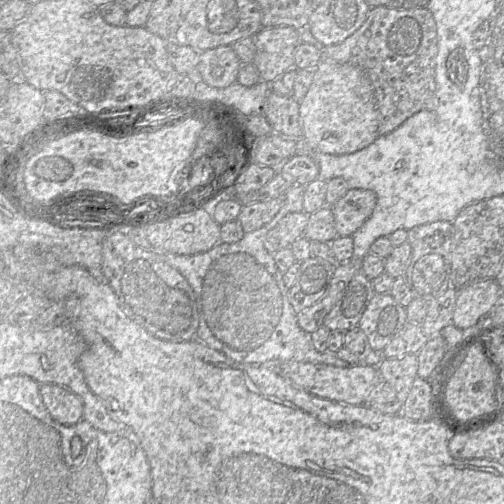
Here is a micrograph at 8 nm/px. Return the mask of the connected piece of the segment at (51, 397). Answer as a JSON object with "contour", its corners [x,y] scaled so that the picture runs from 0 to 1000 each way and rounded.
{"contour":[[[83,760],[77,776],[103,829],[129,843],[165,831],[165,800],[141,774],[109,760]]]}

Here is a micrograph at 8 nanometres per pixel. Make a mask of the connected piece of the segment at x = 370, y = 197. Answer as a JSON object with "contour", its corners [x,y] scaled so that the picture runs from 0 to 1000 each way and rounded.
{"contour":[[[692,375],[659,409],[671,468],[698,468],[736,429],[746,409],[744,381],[728,375]]]}

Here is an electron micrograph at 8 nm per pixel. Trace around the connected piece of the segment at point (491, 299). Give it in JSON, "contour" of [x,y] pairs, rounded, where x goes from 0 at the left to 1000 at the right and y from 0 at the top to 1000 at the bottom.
{"contour":[[[982,554],[954,556],[909,575],[897,641],[925,655],[944,645],[996,593]]]}

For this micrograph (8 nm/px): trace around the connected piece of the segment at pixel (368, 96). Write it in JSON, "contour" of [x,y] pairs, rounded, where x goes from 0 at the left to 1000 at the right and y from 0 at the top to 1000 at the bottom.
{"contour":[[[635,119],[621,137],[619,165],[593,204],[599,280],[621,300],[681,308],[716,298],[752,270],[752,222],[740,167],[712,131]]]}

